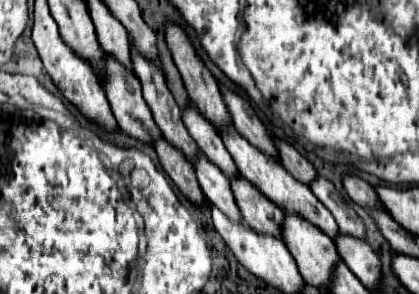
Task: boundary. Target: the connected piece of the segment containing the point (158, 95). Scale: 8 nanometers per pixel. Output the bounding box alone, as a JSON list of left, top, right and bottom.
[131,48,199,164]

